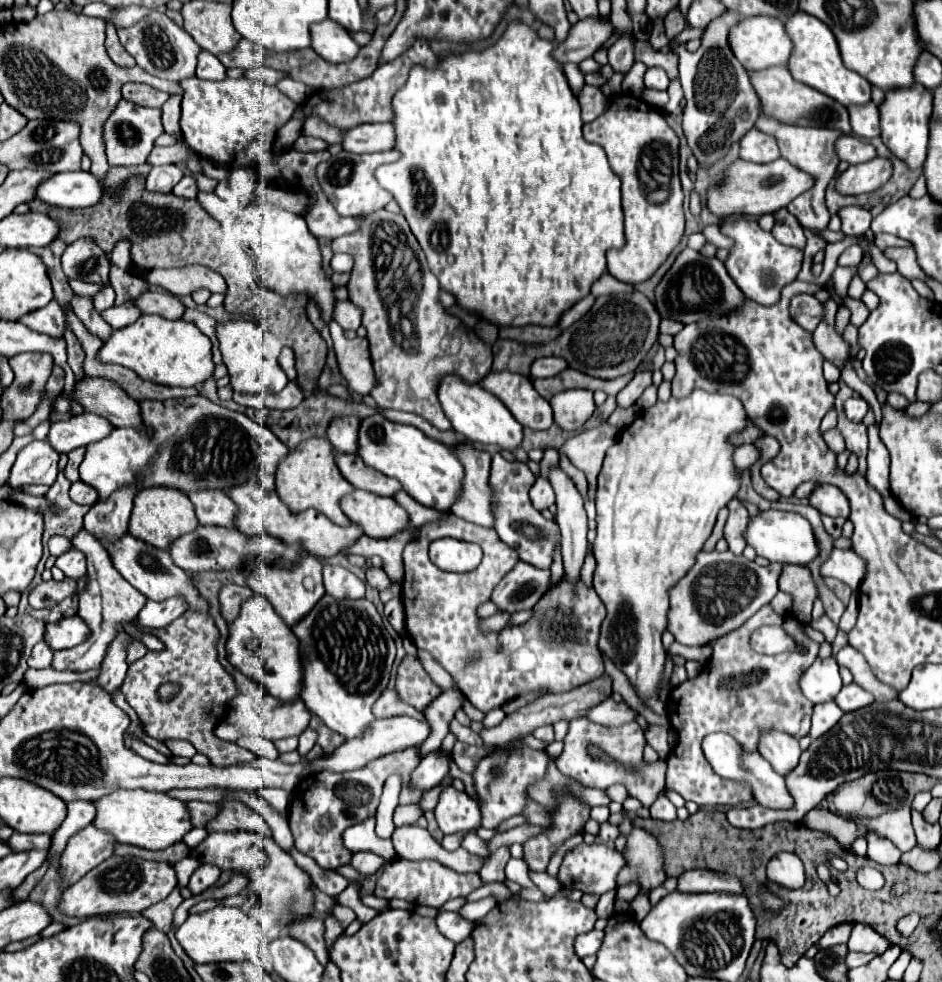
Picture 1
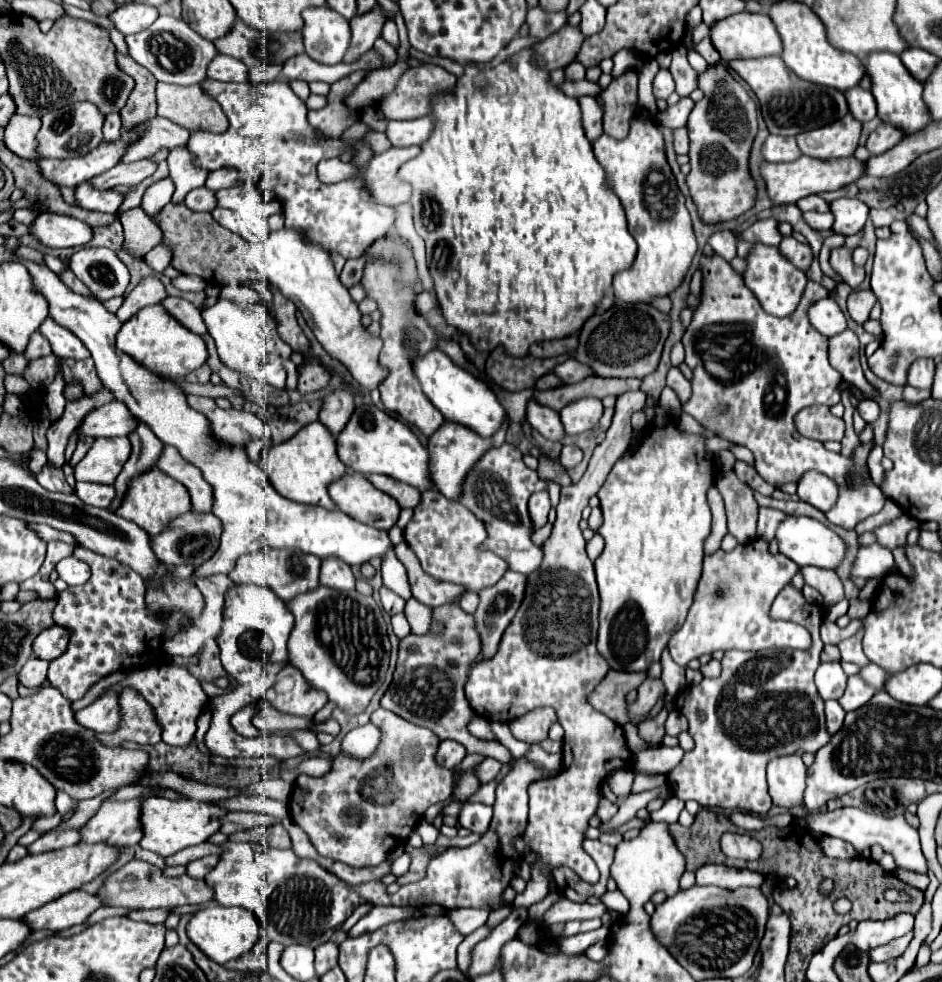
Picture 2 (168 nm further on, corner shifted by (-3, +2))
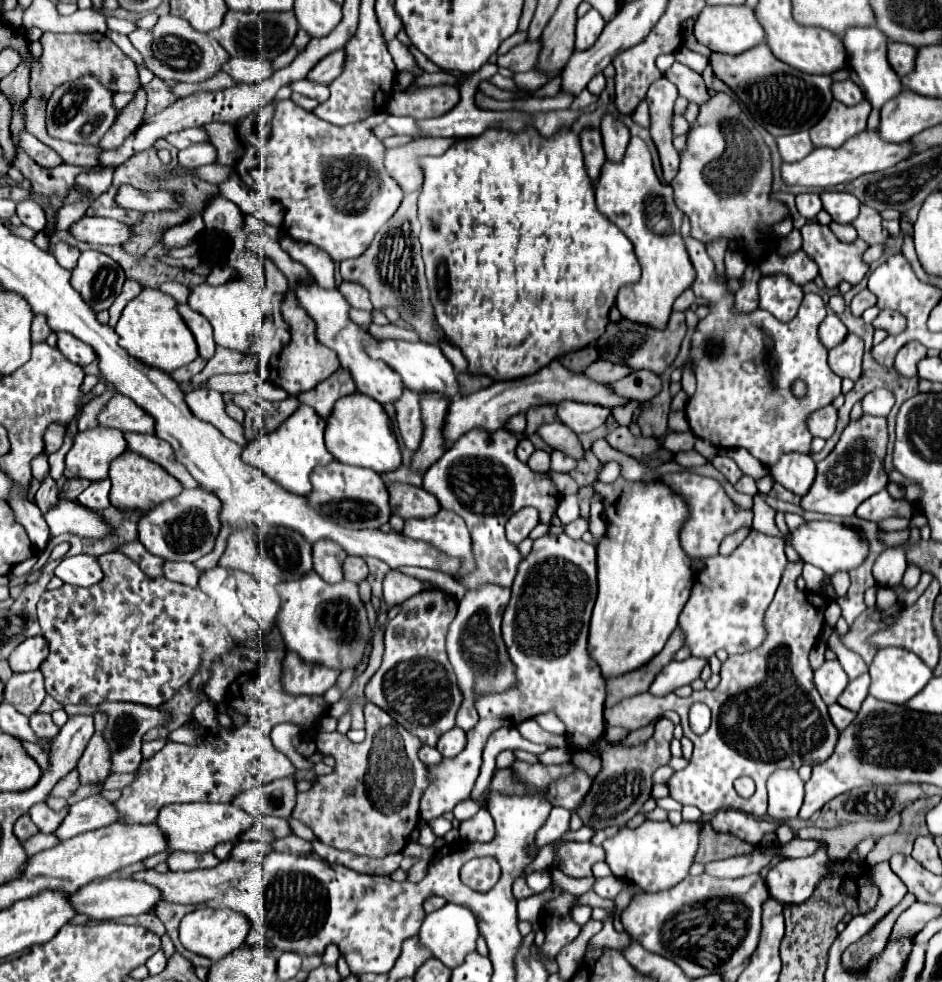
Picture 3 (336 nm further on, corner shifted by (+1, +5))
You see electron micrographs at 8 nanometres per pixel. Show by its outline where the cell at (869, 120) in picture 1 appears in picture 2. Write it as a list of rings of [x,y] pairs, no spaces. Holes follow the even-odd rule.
[[[856,86],[856,88],[846,90],[844,96],[846,96],[852,116],[856,116],[860,122],[868,122],[876,116],[876,102],[868,90],[862,90],[860,86]]]

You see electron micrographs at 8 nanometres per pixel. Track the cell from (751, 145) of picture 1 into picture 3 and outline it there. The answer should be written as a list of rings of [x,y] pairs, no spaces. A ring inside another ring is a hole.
[[[800,131],[800,133],[776,137],[776,145],[778,145],[782,161],[788,161],[788,163],[804,159],[814,149],[812,143],[810,143],[808,131]]]

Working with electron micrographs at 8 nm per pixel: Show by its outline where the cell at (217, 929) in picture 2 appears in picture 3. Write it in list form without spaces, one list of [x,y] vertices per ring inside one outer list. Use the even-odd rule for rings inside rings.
[[[200,907],[180,921],[180,941],[188,951],[194,951],[202,957],[208,957],[212,961],[220,961],[222,957],[230,955],[232,951],[240,949],[244,945],[244,939],[250,931],[250,923],[242,913],[236,913],[226,907]]]

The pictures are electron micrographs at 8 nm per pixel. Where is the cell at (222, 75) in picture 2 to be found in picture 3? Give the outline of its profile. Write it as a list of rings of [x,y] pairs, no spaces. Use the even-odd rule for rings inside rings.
[[[252,57],[252,59],[228,59],[222,65],[222,71],[228,73],[234,81],[238,83],[256,83],[272,75],[270,61],[262,57]]]

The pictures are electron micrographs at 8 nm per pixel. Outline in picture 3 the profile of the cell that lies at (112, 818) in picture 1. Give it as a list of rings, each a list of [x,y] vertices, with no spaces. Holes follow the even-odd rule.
[[[188,803],[188,805],[164,805],[160,809],[156,825],[166,835],[170,851],[194,851],[206,853],[216,847],[220,841],[236,843],[240,833],[250,829],[254,819],[234,805],[224,803]]]

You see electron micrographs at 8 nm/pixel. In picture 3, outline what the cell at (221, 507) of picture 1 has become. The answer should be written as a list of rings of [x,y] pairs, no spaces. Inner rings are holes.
[[[124,433],[130,451],[158,463],[160,467],[164,467],[172,477],[176,477],[186,489],[196,489],[198,481],[192,479],[192,475],[186,471],[186,467],[182,463],[176,461],[174,453],[172,453],[172,445],[168,445],[166,441],[158,439],[156,435],[140,435],[140,433]]]

